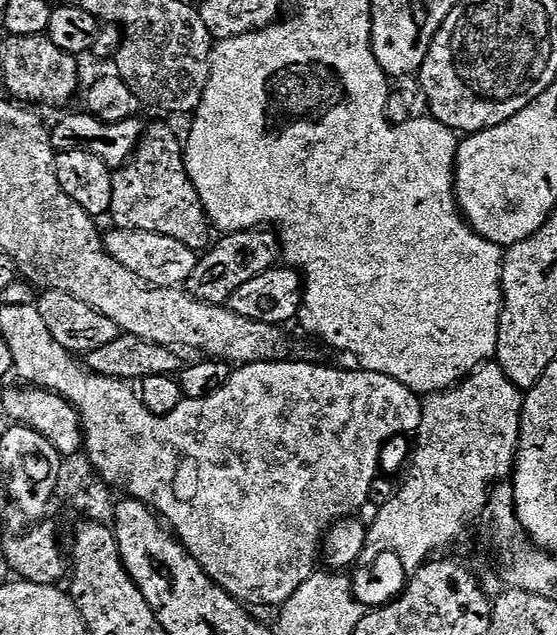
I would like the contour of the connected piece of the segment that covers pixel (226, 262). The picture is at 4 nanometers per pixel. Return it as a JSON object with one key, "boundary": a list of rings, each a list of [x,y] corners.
{"boundary":[[[263,226],[249,228],[243,232],[231,232],[228,239],[219,239],[199,259],[196,270],[187,278],[184,288],[200,302],[226,306],[237,297],[245,284],[252,282],[252,278],[260,278],[260,274],[275,267],[279,260],[280,236],[277,231]]]}

